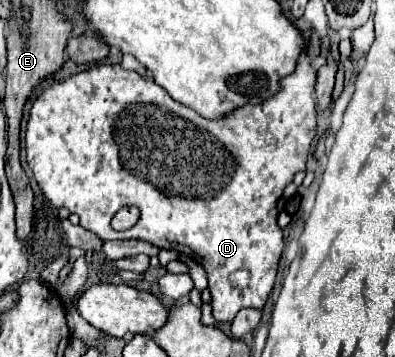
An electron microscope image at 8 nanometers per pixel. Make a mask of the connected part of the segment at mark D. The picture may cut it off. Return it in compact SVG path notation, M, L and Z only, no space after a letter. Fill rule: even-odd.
M313 28L311 30L311 40L307 44L305 56L297 62L297 70L283 78L279 82L279 90L275 96L267 98L261 104L247 104L243 108L237 108L229 112L225 118L219 120L209 120L199 116L195 110L177 104L159 84L155 84L153 78L141 78L133 70L123 70L119 64L103 64L95 66L83 72L77 72L65 80L55 82L53 86L45 88L33 102L29 110L29 122L27 122L27 132L25 132L25 150L27 150L27 164L43 192L43 196L57 208L67 208L71 214L81 216L81 226L93 234L97 234L101 240L145 240L153 246L165 248L165 250L175 250L179 254L191 256L195 262L199 262L209 278L209 290L211 290L211 306L213 306L213 318L217 322L231 322L235 314L241 308L263 308L273 282L277 274L277 264L281 258L284 248L283 230L277 226L277 200L283 194L283 188L293 180L293 174L299 170L305 170L311 142L317 134L317 108L313 104L313 86L315 86L315 76L317 70L313 68L313 60L319 56L319 32ZM123 206L137 206L141 216L139 222L125 230L125 232L115 232L111 228L111 218L117 214L119 208Z

